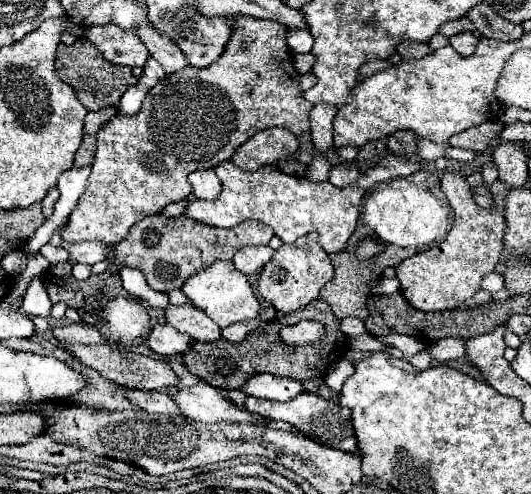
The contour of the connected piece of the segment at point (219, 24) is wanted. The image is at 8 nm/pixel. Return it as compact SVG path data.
M203 17L203 21L195 25L195 33L183 37L183 45L177 47L193 67L203 69L219 59L231 35L231 19L233 17Z

